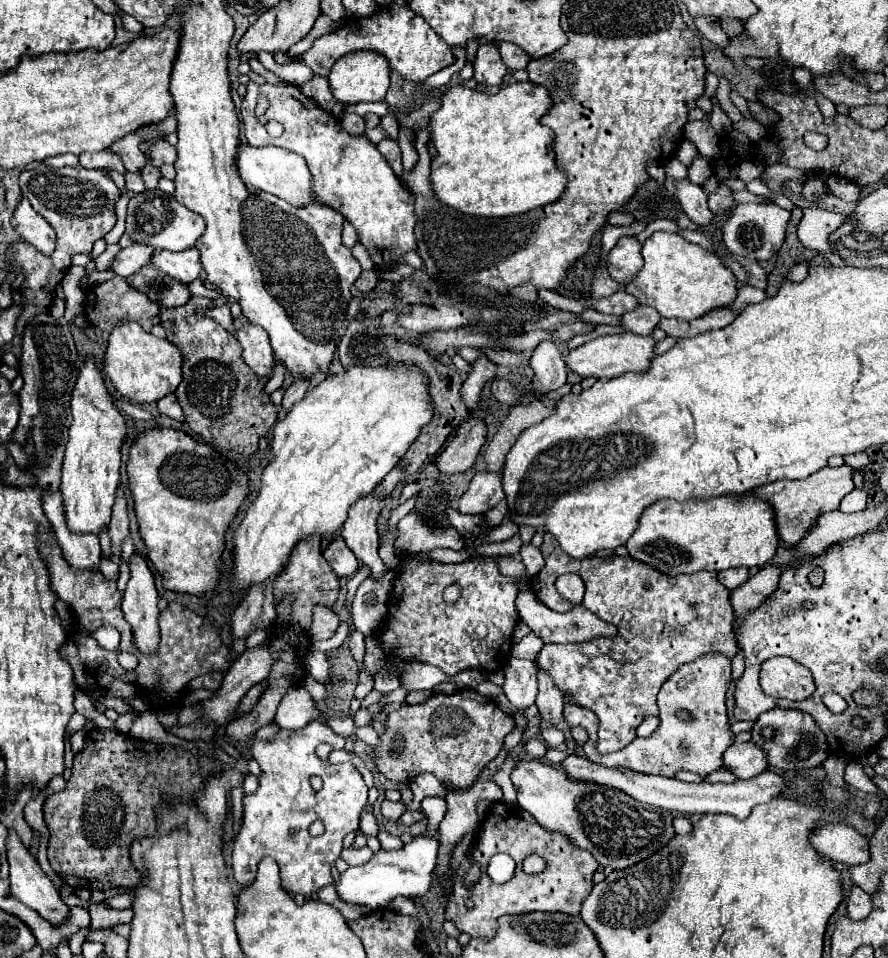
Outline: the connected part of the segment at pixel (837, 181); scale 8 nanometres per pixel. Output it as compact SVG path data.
M828 178L826 184L834 196L838 196L846 202L858 202L860 200L862 188L856 182L848 182L844 178Z

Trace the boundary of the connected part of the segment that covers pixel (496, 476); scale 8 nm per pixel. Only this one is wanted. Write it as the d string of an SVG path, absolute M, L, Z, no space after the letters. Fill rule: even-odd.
M476 472L468 492L458 500L462 514L486 514L500 500L504 500L500 472Z

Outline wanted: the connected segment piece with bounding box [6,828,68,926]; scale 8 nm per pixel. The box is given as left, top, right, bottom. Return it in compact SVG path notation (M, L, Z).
M8 828L8 838L6 838L6 850L8 850L8 862L10 862L10 886L12 886L12 896L16 896L20 902L24 902L28 908L36 910L40 916L44 916L48 922L60 926L66 916L68 916L68 906L60 900L58 890L50 882L50 878L42 872L40 864L36 858L30 854L30 850L22 844L18 834Z

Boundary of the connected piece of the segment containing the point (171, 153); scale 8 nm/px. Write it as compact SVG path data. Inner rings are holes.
M158 140L152 144L150 152L146 154L148 162L152 166L162 166L162 164L174 164L176 162L176 148L170 146L166 140Z

